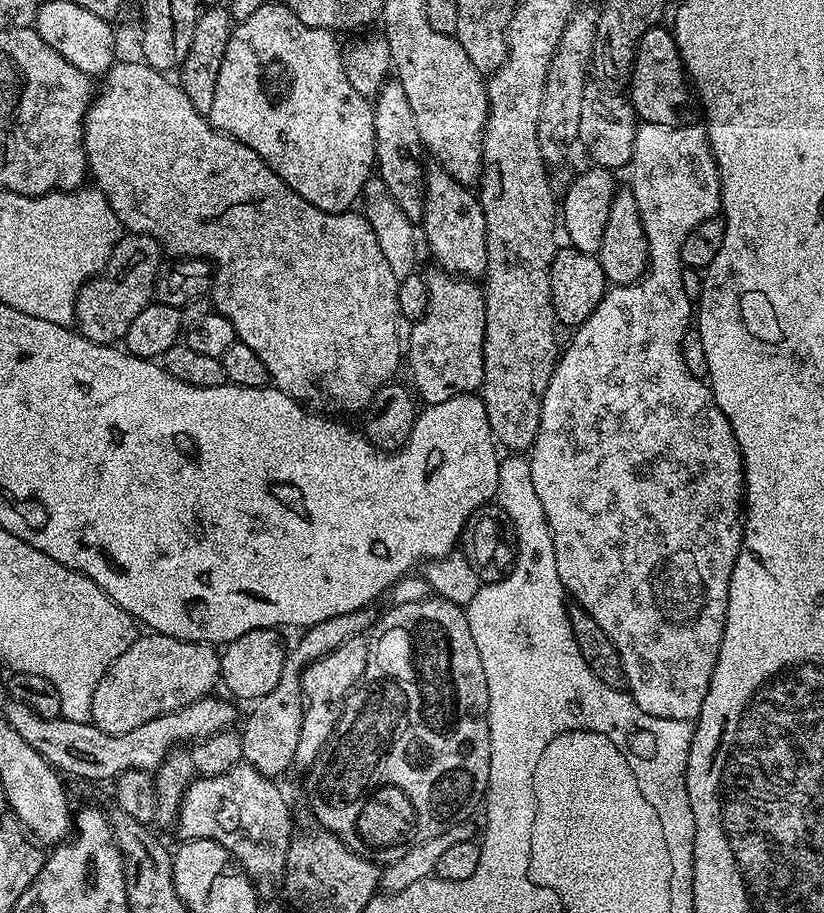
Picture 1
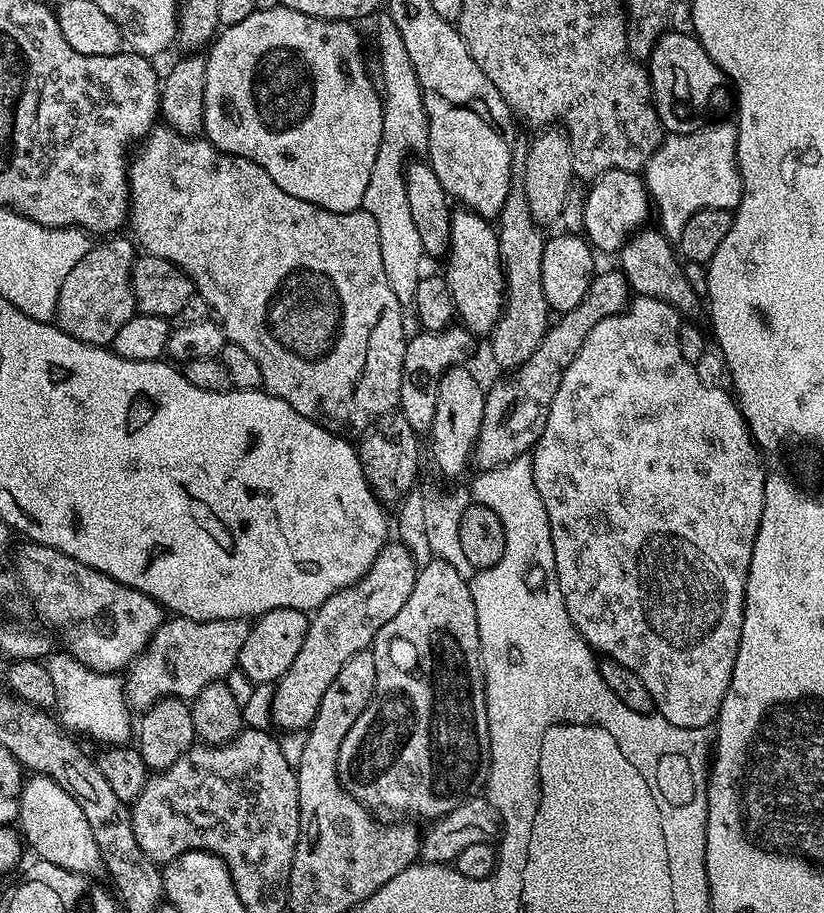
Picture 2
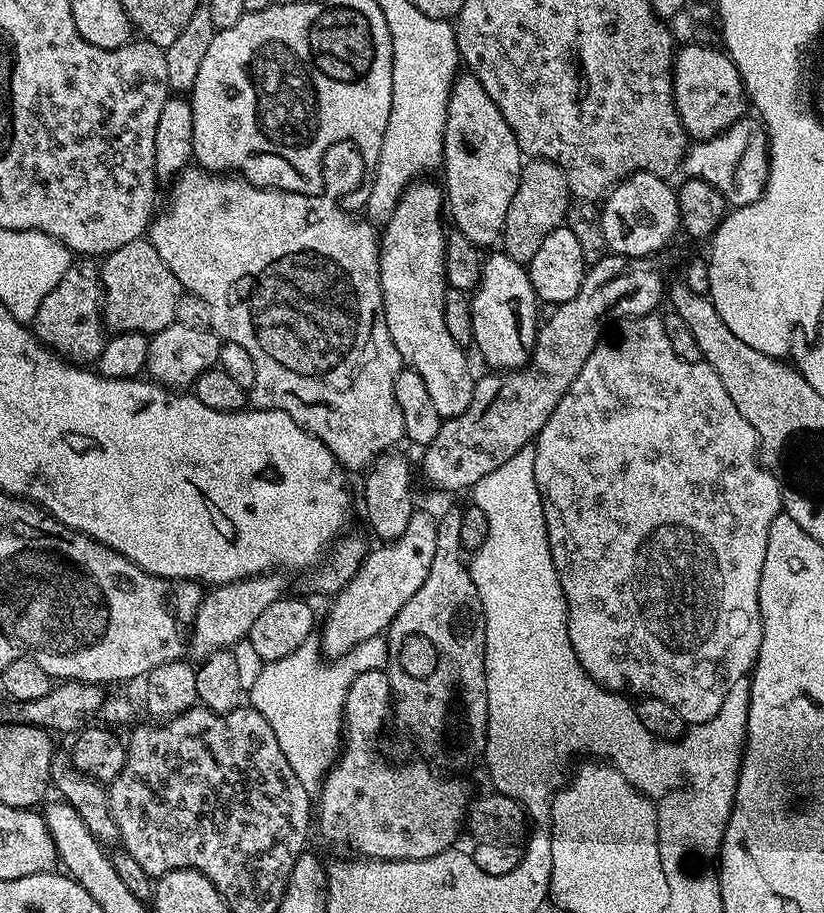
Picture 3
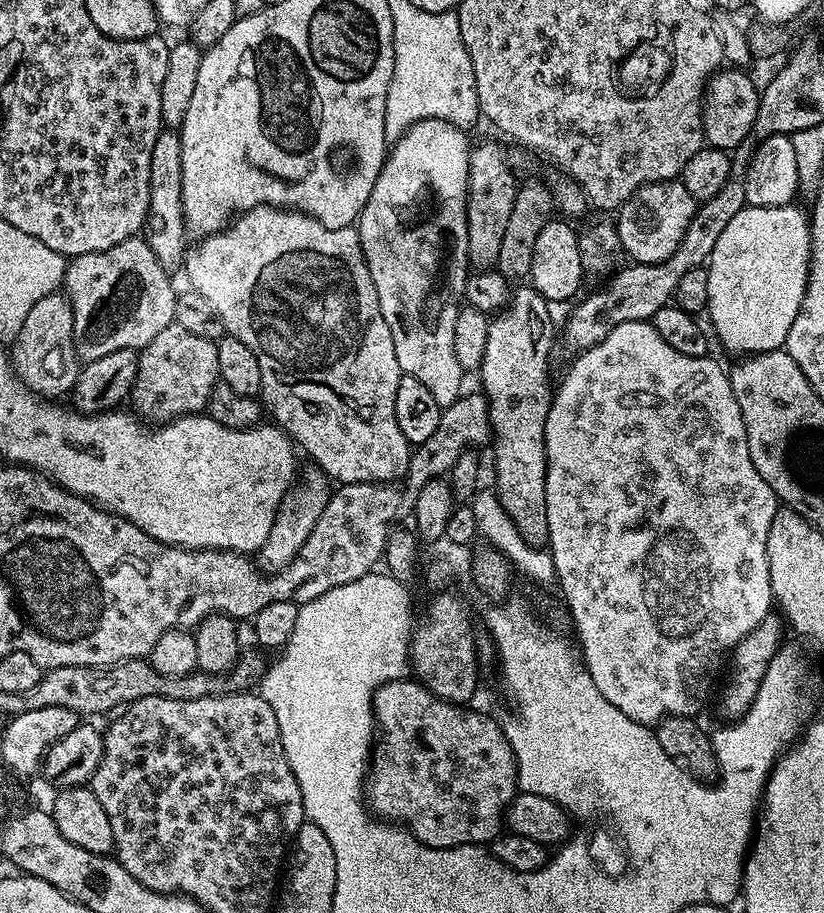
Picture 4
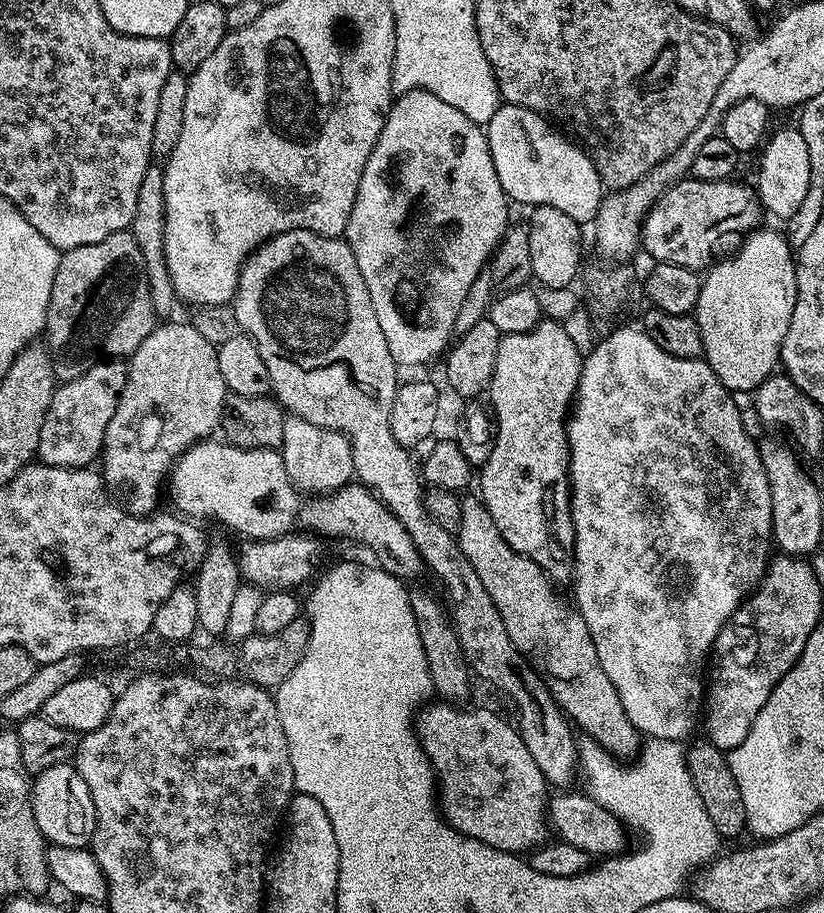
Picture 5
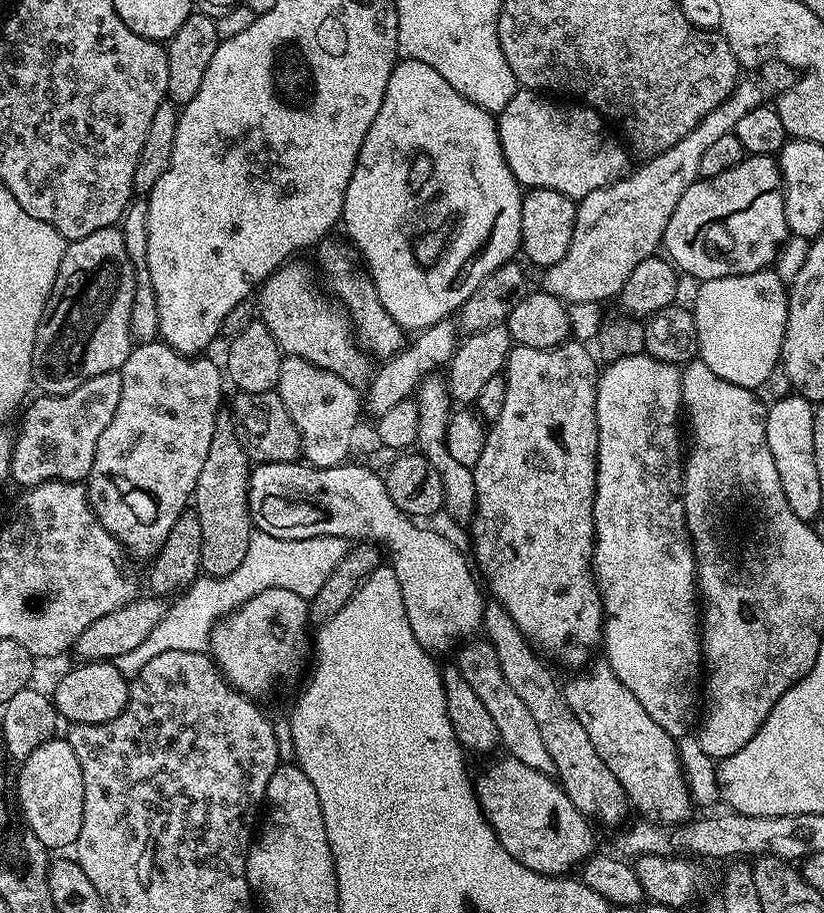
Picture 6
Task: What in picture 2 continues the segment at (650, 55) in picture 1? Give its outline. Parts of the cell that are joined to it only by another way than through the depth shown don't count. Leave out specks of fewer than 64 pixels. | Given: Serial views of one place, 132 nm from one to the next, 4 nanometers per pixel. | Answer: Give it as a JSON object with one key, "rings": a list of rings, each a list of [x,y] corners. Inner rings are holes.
{"rings":[[[665,31],[664,35],[658,38],[652,55],[646,61],[648,77],[652,83],[652,105],[656,107],[660,125],[663,126],[665,133],[694,132],[713,118],[723,117],[733,111],[734,89],[727,74],[712,61],[710,54],[706,54],[706,50],[695,35],[687,31],[686,33],[672,31]]]}

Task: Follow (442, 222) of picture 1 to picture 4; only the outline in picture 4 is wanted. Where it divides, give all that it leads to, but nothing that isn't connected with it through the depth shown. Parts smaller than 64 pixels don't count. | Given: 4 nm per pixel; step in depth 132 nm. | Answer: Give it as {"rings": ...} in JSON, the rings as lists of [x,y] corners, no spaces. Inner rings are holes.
{"rings":[[[520,286],[512,293],[511,301],[503,312],[495,313],[494,318],[488,321],[488,337],[486,338],[486,354],[482,358],[482,366],[478,369],[478,377],[484,383],[482,387],[483,395],[488,398],[488,417],[492,423],[492,435],[494,445],[496,444],[496,485],[494,491],[497,498],[502,502],[506,514],[520,527],[520,532],[525,536],[528,543],[533,546],[540,546],[546,540],[546,525],[544,522],[544,418],[550,414],[550,406],[554,395],[554,380],[548,373],[548,363],[552,360],[552,316],[544,312],[546,301],[543,296],[539,295],[535,288],[531,286]]]}

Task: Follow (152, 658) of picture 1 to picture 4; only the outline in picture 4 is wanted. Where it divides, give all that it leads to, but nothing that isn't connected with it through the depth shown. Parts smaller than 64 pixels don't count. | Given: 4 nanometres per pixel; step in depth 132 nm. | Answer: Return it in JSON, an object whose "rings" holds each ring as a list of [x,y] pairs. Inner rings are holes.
{"rings":[[[308,467],[305,472],[303,469],[299,473],[298,479],[282,498],[280,509],[276,511],[276,517],[270,526],[270,534],[266,534],[266,542],[255,553],[254,559],[265,573],[280,572],[294,560],[298,550],[302,550],[306,538],[310,538],[310,530],[314,530],[318,518],[322,518],[322,510],[326,510],[330,481],[319,468]]]}

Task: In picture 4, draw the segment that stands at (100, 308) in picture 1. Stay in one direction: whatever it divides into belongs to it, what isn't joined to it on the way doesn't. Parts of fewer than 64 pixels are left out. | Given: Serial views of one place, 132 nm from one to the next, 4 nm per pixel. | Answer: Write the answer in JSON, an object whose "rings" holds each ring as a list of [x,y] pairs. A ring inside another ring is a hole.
{"rings":[[[57,290],[38,298],[18,330],[18,338],[11,341],[12,369],[24,386],[41,398],[64,398],[71,393],[82,367],[74,346],[74,314],[72,303],[63,291]]]}

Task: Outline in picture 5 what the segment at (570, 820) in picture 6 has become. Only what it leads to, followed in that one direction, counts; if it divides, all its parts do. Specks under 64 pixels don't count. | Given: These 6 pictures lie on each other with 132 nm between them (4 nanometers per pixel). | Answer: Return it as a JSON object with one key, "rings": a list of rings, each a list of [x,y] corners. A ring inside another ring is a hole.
{"rings":[[[431,702],[425,703],[423,707],[417,711],[414,717],[414,727],[416,730],[416,738],[420,742],[420,749],[428,755],[428,760],[432,764],[435,783],[438,785],[438,808],[442,813],[443,819],[446,821],[449,829],[457,828],[464,836],[469,836],[472,840],[477,840],[480,844],[492,848],[497,853],[512,852],[508,854],[528,854],[532,849],[540,847],[550,836],[550,825],[548,823],[548,802],[550,799],[550,785],[548,780],[542,774],[542,770],[538,770],[534,758],[530,755],[530,750],[526,750],[526,742],[522,742],[520,730],[515,723],[503,720],[496,712],[491,712],[488,708],[468,708],[469,706],[453,706],[447,702]]]}

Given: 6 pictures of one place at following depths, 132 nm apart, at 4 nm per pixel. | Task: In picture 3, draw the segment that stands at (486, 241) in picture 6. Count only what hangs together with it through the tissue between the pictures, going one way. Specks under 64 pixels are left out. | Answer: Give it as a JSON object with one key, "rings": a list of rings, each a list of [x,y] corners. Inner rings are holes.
{"rings":[[[424,178],[417,179],[405,188],[398,206],[390,214],[390,218],[382,225],[378,236],[380,245],[380,285],[384,299],[386,326],[390,330],[390,338],[394,338],[394,346],[398,350],[401,361],[414,369],[426,382],[426,390],[430,393],[434,407],[441,418],[457,416],[470,406],[474,376],[468,373],[468,360],[465,349],[450,338],[450,330],[446,330],[446,314],[444,313],[444,294],[446,281],[444,278],[444,241],[446,239],[446,196],[441,185],[427,184]]]}

